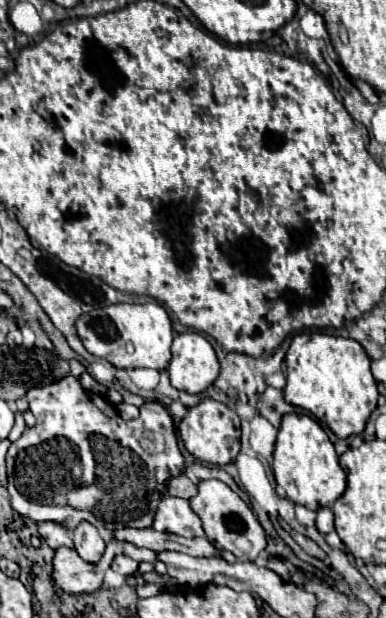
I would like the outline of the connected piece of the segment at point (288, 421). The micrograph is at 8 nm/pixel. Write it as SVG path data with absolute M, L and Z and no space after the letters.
M308 414L282 416L272 460L272 472L278 486L286 490L286 498L310 510L330 506L334 500L342 496L346 488L346 472L338 464L338 454L334 450L334 444L330 442L324 428Z

